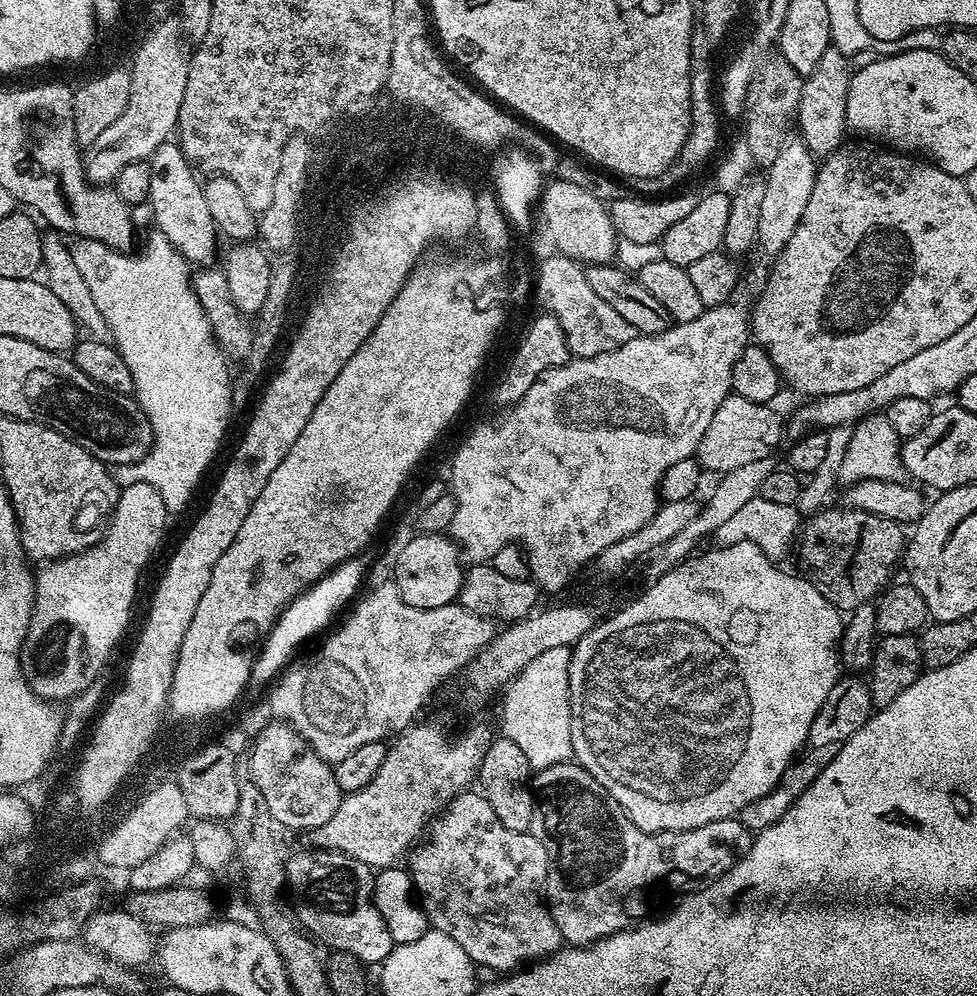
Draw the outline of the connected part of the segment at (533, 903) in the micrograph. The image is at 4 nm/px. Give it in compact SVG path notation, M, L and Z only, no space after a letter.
M465 790L456 795L444 807L444 811L433 819L430 825L430 836L431 832L432 840L425 839L411 849L410 857L412 856L412 864L410 863L410 871L412 873L412 883L415 891L418 893L418 903L428 916L429 925L435 931L442 934L450 934L450 938L454 938L454 942L458 942L458 946L462 946L462 950L466 950L466 954L470 954L473 964L479 966L481 969L493 968L496 974L511 973L513 970L519 969L529 962L536 962L541 958L547 958L553 952L560 950L562 946L560 931L554 922L554 918L548 913L546 903L549 865L548 851L546 850L546 846L542 846L542 842L535 834L531 831L519 832L518 830L510 830L510 826L506 826L502 822L502 818L498 818L498 814L494 814L494 806L490 806L490 802L486 797L476 790Z

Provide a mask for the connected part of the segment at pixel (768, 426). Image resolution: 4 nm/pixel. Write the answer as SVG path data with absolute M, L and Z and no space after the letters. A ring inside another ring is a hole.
M729 394L722 406L714 410L714 418L710 418L710 426L706 426L706 434L702 434L702 442L695 450L694 455L700 461L701 469L708 471L709 468L715 474L723 474L772 456L780 439L786 436L785 421L782 416L780 420L774 409L767 404L750 402L750 398Z

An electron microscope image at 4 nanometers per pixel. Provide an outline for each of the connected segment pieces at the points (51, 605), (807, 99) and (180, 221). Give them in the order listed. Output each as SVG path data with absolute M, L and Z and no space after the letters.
M146 482L125 484L121 487L116 511L107 521L108 533L105 536L103 533L91 548L83 548L71 556L47 561L41 567L44 569L35 573L32 617L24 645L20 647L20 669L24 671L26 682L34 694L49 702L68 702L80 691L86 690L96 676L105 671L104 663L111 658L116 643L123 638L124 631L128 628L140 571L147 566L148 559L163 542L168 519L170 513L166 502L162 502L162 494L158 494L154 486L146 486Z
M830 46L822 54L822 62L809 76L804 77L802 98L796 111L795 123L800 128L799 139L803 141L816 158L825 158L845 143L844 132L849 131L846 118L846 94L852 81L852 67L849 57L839 49Z
M176 142L158 146L156 153L150 157L150 163L152 173L147 203L152 204L152 216L160 227L159 235L169 240L189 265L211 265L208 263L216 256L218 231L210 214L210 206L206 206L206 194L197 169Z

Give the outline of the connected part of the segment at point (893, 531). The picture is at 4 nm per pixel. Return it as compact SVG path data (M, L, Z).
M847 506L825 507L811 517L799 533L803 571L837 610L851 614L858 606L873 601L889 583L888 575L895 564L901 563L906 547L903 530L899 523L878 514Z

